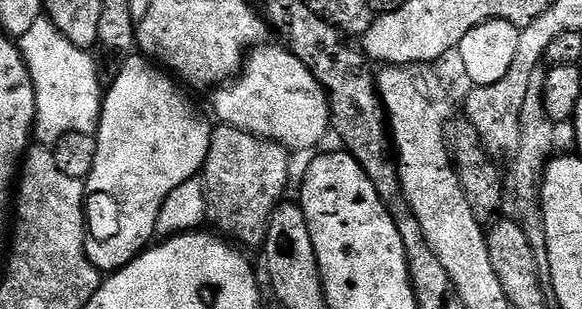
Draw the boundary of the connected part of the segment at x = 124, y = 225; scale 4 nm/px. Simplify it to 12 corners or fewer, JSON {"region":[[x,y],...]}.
{"region":[[146,56],[114,74],[85,179],[87,257],[152,244],[213,132]]}

